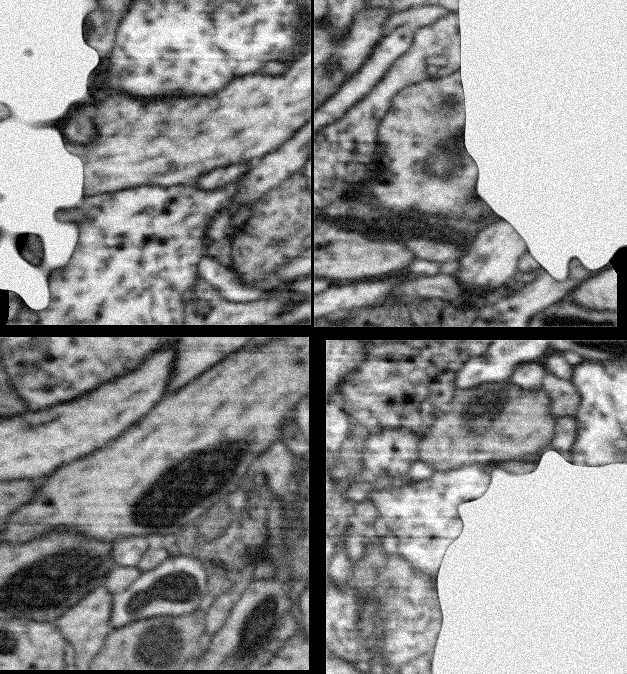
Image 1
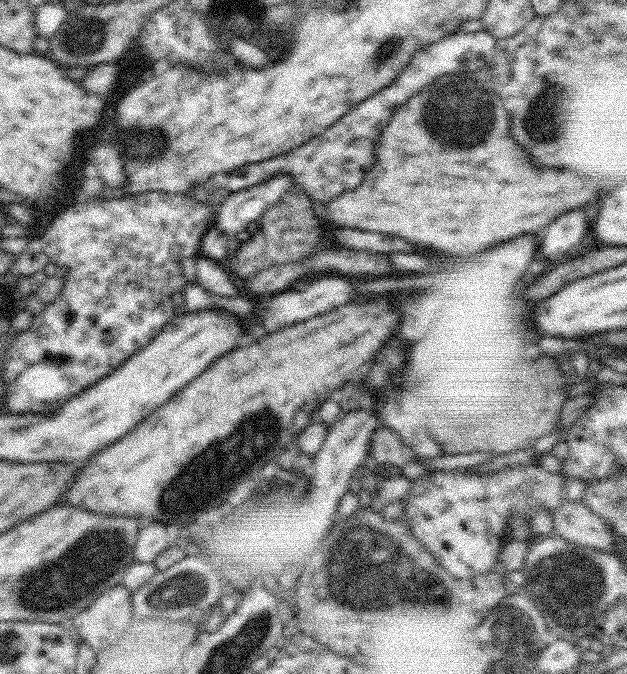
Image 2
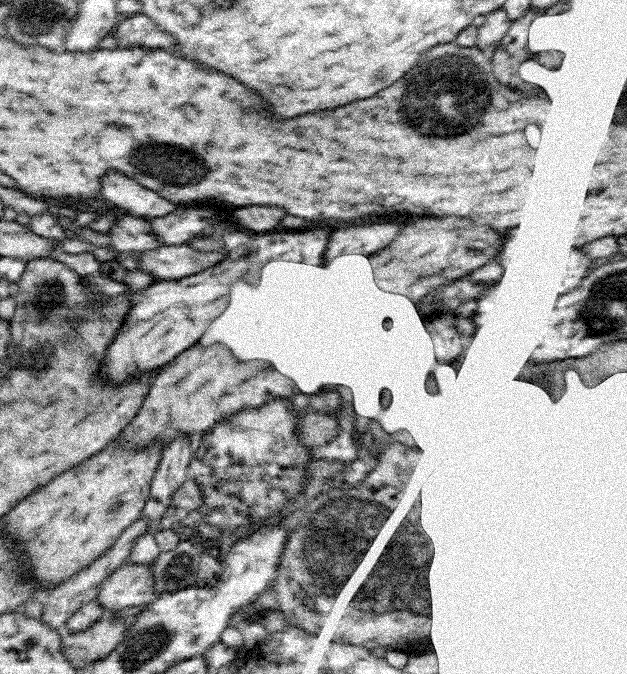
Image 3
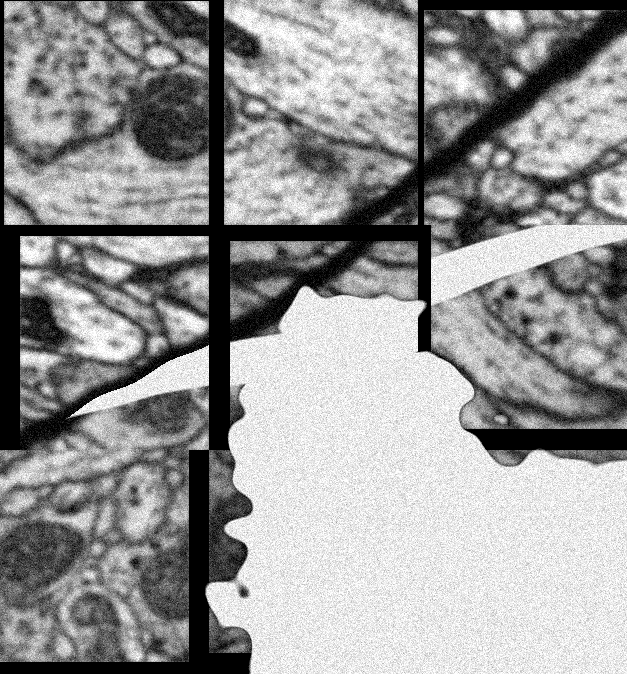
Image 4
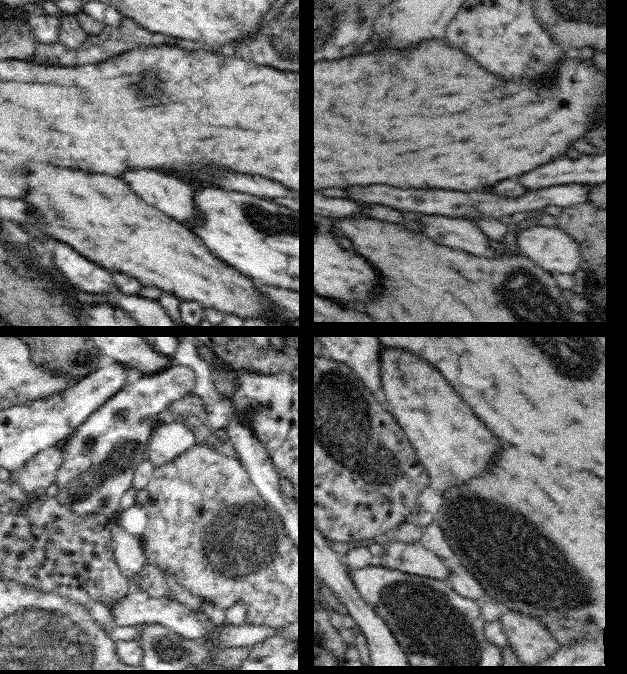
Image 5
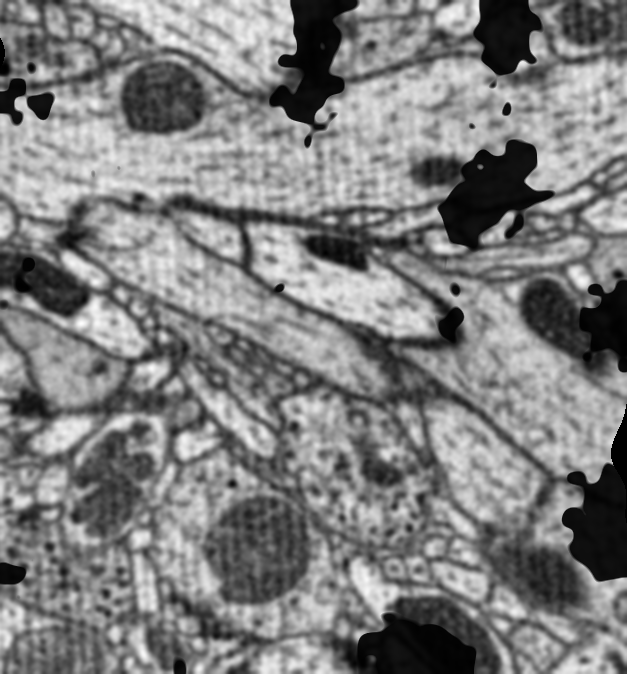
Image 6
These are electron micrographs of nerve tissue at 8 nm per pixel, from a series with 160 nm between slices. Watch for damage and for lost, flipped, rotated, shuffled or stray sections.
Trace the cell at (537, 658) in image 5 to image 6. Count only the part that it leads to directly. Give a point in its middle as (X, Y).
(544, 650)

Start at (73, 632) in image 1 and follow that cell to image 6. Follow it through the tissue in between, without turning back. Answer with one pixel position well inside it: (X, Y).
(472, 585)

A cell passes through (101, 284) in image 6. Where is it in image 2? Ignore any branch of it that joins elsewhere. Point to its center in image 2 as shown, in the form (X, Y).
(556, 240)

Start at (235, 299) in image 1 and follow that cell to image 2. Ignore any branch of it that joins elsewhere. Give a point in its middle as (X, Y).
(212, 278)

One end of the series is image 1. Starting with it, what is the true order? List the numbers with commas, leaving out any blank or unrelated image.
1, 2, 4, 3, 6, 5

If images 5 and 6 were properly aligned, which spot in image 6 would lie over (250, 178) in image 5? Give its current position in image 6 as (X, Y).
(265, 189)

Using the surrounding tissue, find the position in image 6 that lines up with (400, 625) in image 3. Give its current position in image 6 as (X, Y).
(230, 623)

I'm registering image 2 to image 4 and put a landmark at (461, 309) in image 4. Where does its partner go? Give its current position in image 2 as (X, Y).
(171, 329)

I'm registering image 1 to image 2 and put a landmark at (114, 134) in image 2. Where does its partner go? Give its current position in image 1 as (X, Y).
(111, 122)

